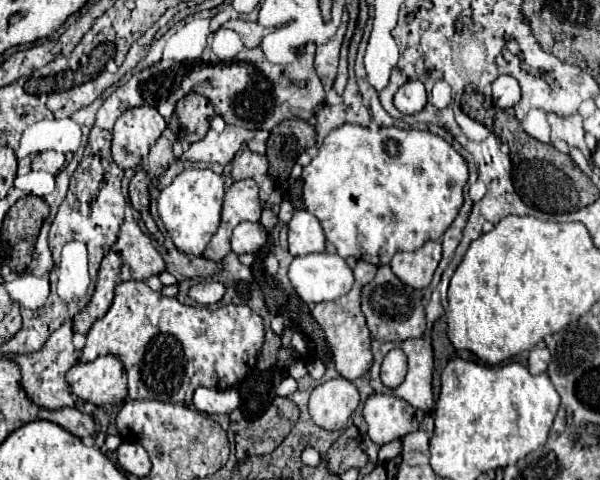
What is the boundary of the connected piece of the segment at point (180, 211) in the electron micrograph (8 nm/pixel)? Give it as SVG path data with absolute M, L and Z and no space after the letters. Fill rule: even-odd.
M196 168L182 170L174 178L174 182L160 192L158 214L178 250L192 256L202 256L210 238L218 230L222 198L224 198L222 176L214 174L212 170L196 170Z

